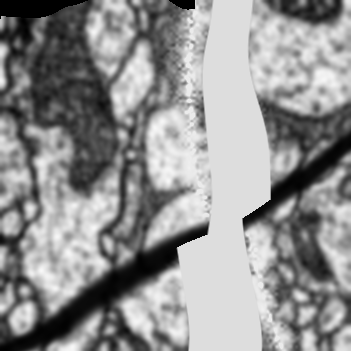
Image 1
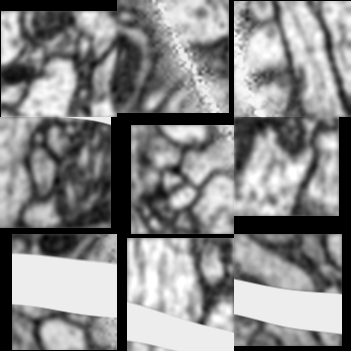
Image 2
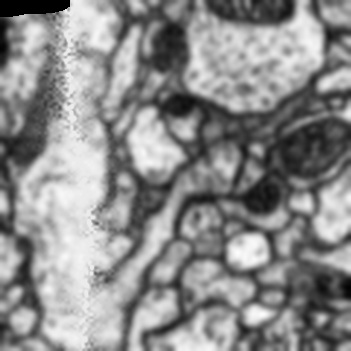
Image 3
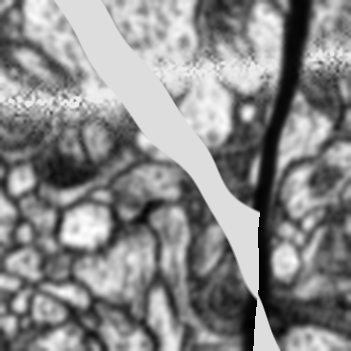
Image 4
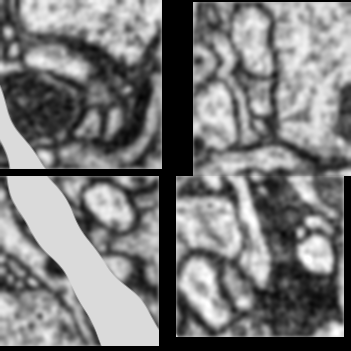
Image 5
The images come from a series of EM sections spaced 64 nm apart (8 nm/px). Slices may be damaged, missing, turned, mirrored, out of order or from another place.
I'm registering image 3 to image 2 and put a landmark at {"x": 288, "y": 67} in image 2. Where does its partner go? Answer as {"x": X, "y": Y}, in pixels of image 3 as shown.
{"x": 138, "y": 320}

